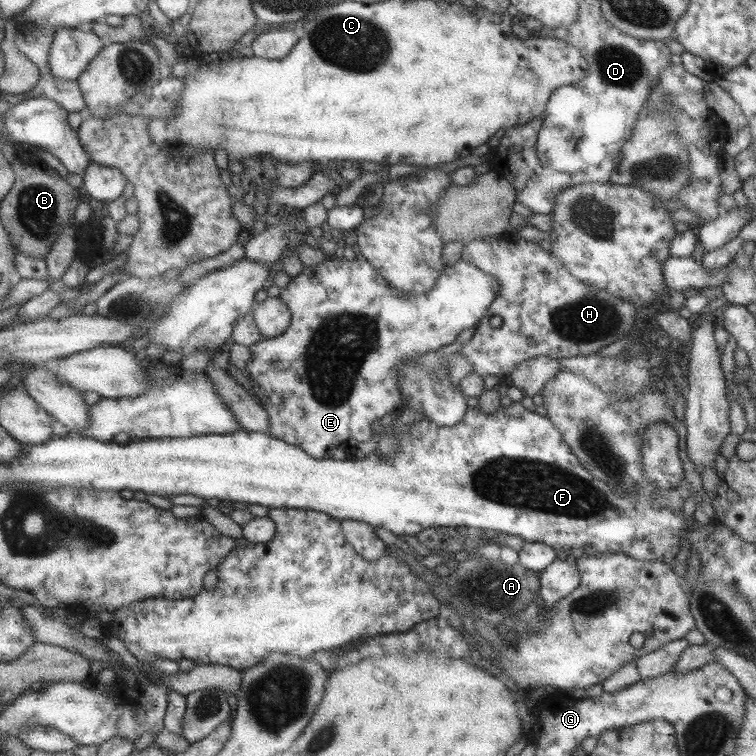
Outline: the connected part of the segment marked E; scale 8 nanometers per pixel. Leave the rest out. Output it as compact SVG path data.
M361 253L356 255L354 260L347 260L340 254L329 256L324 262L320 262L316 266L304 267L302 269L302 282L300 282L300 274L291 278L291 281L285 288L281 288L279 296L290 309L291 323L290 326L278 337L274 339L262 339L256 344L248 347L251 357L246 362L246 370L252 379L252 390L258 398L261 398L261 405L267 410L269 418L269 427L267 432L274 438L279 438L299 446L304 452L318 459L327 459L331 457L331 450L338 447L356 446L358 442L366 442L372 440L373 421L378 421L382 416L393 410L401 411L403 406L403 394L400 391L399 368L403 365L405 358L411 358L411 362L415 362L419 356L438 351L442 346L448 346L457 340L458 335L470 327L477 326L482 315L486 314L487 306L498 296L500 292L499 280L490 273L484 272L474 263L470 264L460 259L454 264L447 264L440 271L440 276L436 279L434 286L421 293L411 293L398 290L390 283L382 278L382 275L366 260Z

